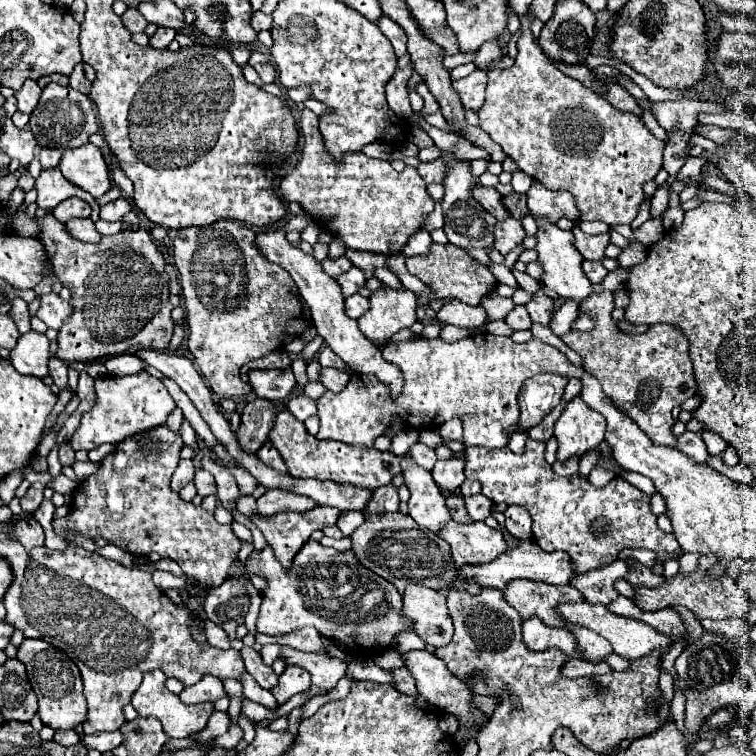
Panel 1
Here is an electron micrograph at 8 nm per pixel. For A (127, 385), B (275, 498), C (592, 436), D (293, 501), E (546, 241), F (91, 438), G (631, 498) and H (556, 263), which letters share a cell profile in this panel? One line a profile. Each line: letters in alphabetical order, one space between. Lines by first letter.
A F
B D
C
E H
G

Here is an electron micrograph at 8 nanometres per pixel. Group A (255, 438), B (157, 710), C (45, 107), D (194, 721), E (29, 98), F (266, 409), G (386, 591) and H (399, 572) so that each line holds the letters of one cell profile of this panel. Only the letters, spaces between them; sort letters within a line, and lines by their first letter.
A F
B D
C
E
G
H

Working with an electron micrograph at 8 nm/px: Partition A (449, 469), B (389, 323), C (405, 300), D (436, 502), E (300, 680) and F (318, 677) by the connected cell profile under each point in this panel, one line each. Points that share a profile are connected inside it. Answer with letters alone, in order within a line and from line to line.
A
B C
D
E
F

